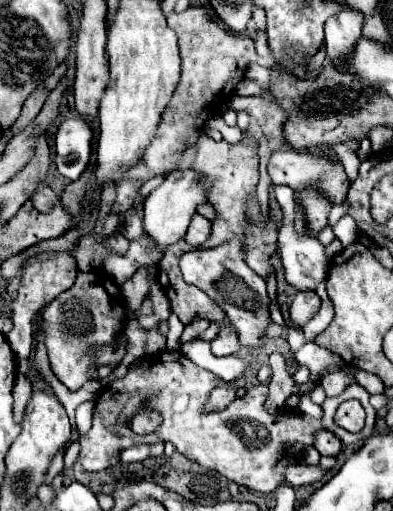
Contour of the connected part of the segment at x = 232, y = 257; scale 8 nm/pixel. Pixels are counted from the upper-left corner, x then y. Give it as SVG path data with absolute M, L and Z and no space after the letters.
M230 241L226 245L214 249L196 249L184 253L180 259L180 267L208 267L210 277L210 297L226 311L230 323L238 331L240 343L244 347L262 347L264 331L272 323L270 319L270 297L266 291L266 281L258 277L244 263L244 247L240 241Z

